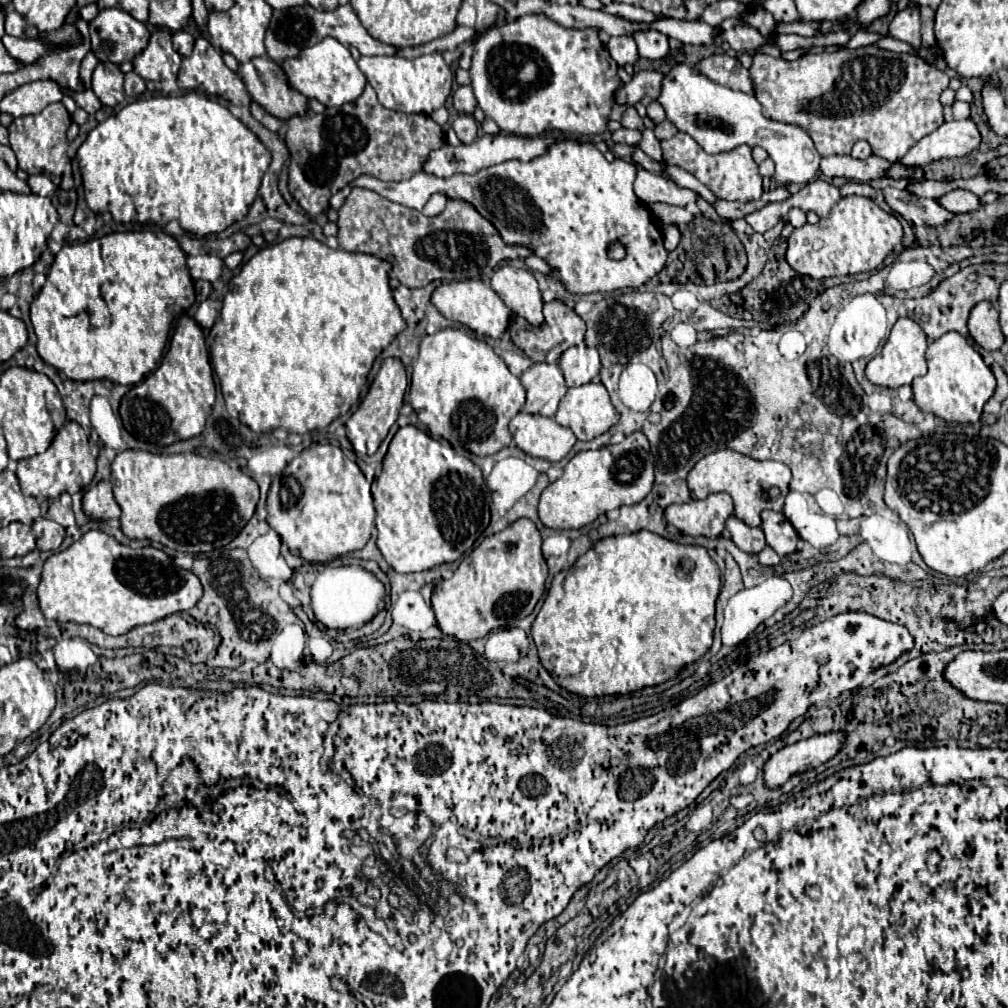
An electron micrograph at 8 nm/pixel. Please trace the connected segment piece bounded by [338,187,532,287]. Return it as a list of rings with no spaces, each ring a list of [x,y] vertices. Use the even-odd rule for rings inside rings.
[[[354,187],[338,209],[338,215],[340,249],[350,253],[370,253],[388,261],[392,265],[392,275],[404,287],[424,287],[436,279],[478,279],[504,259],[524,259],[532,255],[530,249],[520,245],[504,245],[496,227],[480,217],[480,213],[466,201],[448,201],[440,215],[424,217],[420,211],[388,201],[370,189]],[[372,227],[382,227],[390,233],[386,245],[372,241]]]

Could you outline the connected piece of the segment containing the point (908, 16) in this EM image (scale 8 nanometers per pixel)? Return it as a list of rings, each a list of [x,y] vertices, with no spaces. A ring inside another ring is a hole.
[[[910,5],[898,11],[890,23],[890,35],[894,39],[906,41],[912,47],[920,47],[920,11],[918,5]]]

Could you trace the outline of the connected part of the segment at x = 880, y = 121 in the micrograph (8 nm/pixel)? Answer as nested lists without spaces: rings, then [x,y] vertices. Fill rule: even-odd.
[[[876,45],[804,55],[796,61],[758,53],[754,55],[750,77],[762,113],[772,115],[772,121],[802,127],[822,157],[850,155],[852,145],[864,139],[870,143],[874,155],[888,161],[900,159],[916,141],[944,123],[938,97],[950,81],[944,71],[926,63],[918,53],[892,53]],[[830,91],[832,111],[804,109],[810,101],[822,99]]]

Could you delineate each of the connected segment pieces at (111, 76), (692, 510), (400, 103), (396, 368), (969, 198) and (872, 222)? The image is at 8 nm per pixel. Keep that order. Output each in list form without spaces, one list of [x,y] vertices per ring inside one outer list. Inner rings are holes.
[[[98,63],[92,75],[92,91],[102,101],[102,105],[114,107],[124,99],[124,75],[112,63]]]
[[[712,493],[706,499],[692,499],[690,503],[670,505],[666,521],[692,537],[720,537],[726,519],[734,513],[732,497],[728,493]]]
[[[440,53],[422,55],[418,59],[360,57],[358,67],[366,75],[368,83],[374,87],[378,101],[386,109],[394,109],[394,111],[402,111],[402,113],[430,115],[432,111],[440,109],[446,103],[450,89],[452,89],[452,81],[454,81],[450,67],[444,63]]]
[[[394,357],[384,359],[382,367],[380,367],[378,375],[374,377],[374,381],[372,381],[366,397],[362,399],[360,407],[346,421],[347,437],[358,457],[373,455],[381,442],[384,441],[384,437],[388,435],[388,429],[398,419],[398,411],[402,407],[406,385],[408,385],[408,379],[406,379],[406,371],[404,371],[404,365],[400,363],[400,359],[394,359]]]
[[[954,189],[954,191],[946,193],[946,195],[942,195],[938,199],[938,203],[944,205],[944,209],[948,209],[948,211],[952,211],[956,215],[972,213],[972,211],[976,211],[982,205],[980,197],[970,193],[970,191],[966,191],[966,189]]]
[[[860,195],[842,197],[830,211],[826,219],[816,225],[806,223],[788,237],[786,261],[790,267],[802,275],[824,279],[834,275],[856,275],[878,269],[886,255],[902,241],[900,221],[882,211],[872,199]]]

